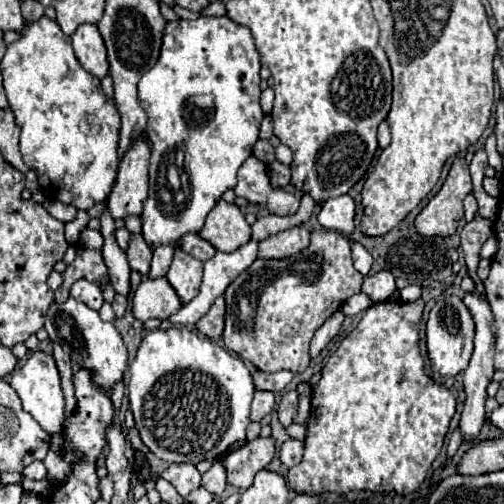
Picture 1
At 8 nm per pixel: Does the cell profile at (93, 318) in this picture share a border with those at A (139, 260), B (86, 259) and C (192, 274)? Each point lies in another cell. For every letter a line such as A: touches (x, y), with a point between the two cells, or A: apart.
A: apart
B: touches (63, 301)
C: apart

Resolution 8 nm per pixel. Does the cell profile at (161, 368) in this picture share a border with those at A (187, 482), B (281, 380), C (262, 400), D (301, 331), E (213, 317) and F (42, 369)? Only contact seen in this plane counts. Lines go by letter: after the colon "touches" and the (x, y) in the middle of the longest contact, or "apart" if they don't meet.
A: touches (183, 462)
B: touches (253, 380)
C: touches (250, 406)
D: touches (238, 357)
E: touches (205, 335)
F: apart

